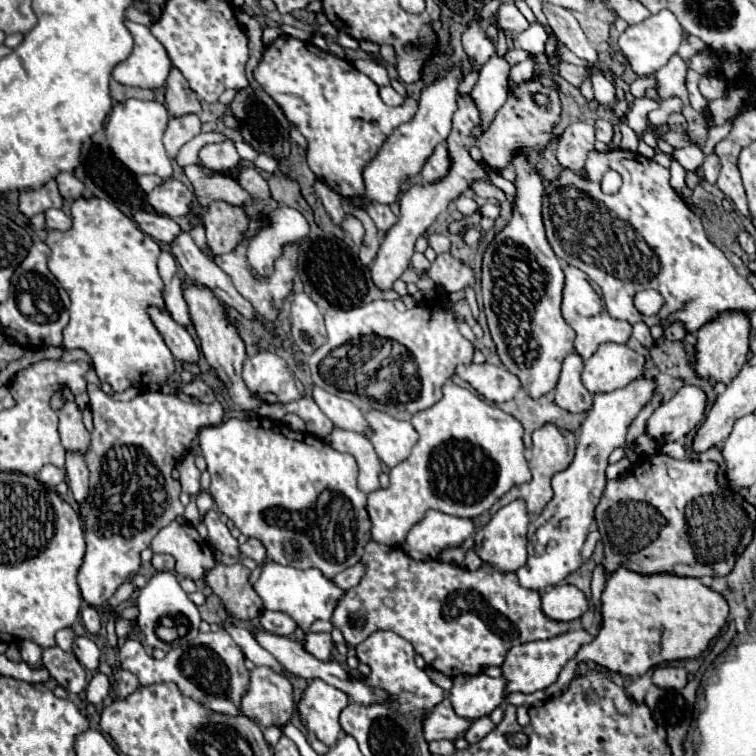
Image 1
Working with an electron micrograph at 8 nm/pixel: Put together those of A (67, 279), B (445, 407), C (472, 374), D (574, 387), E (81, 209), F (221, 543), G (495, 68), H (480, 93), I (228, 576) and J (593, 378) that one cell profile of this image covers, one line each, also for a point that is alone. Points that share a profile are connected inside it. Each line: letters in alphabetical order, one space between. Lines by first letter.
A E
B
C
D
F
G H
I
J

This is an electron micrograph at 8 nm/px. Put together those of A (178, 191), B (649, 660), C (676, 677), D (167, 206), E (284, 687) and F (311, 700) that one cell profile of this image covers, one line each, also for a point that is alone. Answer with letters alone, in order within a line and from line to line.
A D
B
C
E
F

